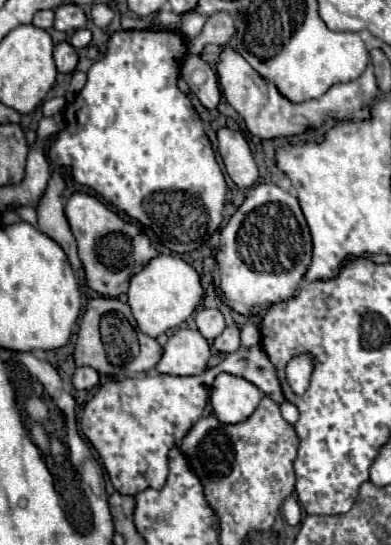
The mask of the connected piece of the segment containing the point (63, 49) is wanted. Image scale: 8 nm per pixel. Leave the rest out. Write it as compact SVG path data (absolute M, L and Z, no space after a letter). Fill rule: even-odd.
M61 42L61 44L57 44L53 56L55 56L57 70L59 70L59 72L65 72L65 74L67 74L67 72L73 72L75 66L77 66L77 60L79 60L75 48L73 48L69 42Z

